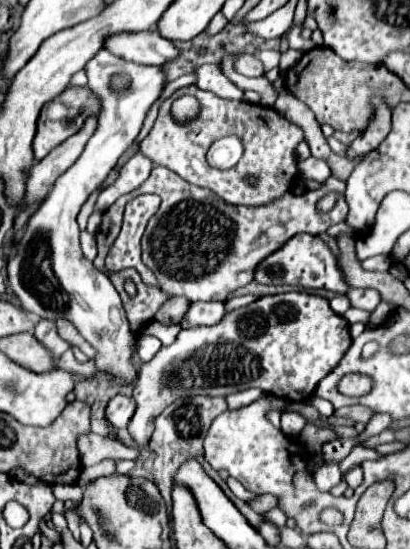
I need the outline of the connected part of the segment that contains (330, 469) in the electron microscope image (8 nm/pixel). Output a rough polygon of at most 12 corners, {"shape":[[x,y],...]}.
{"shape":[[323,461],[315,471],[321,491],[341,483],[339,463]]}

